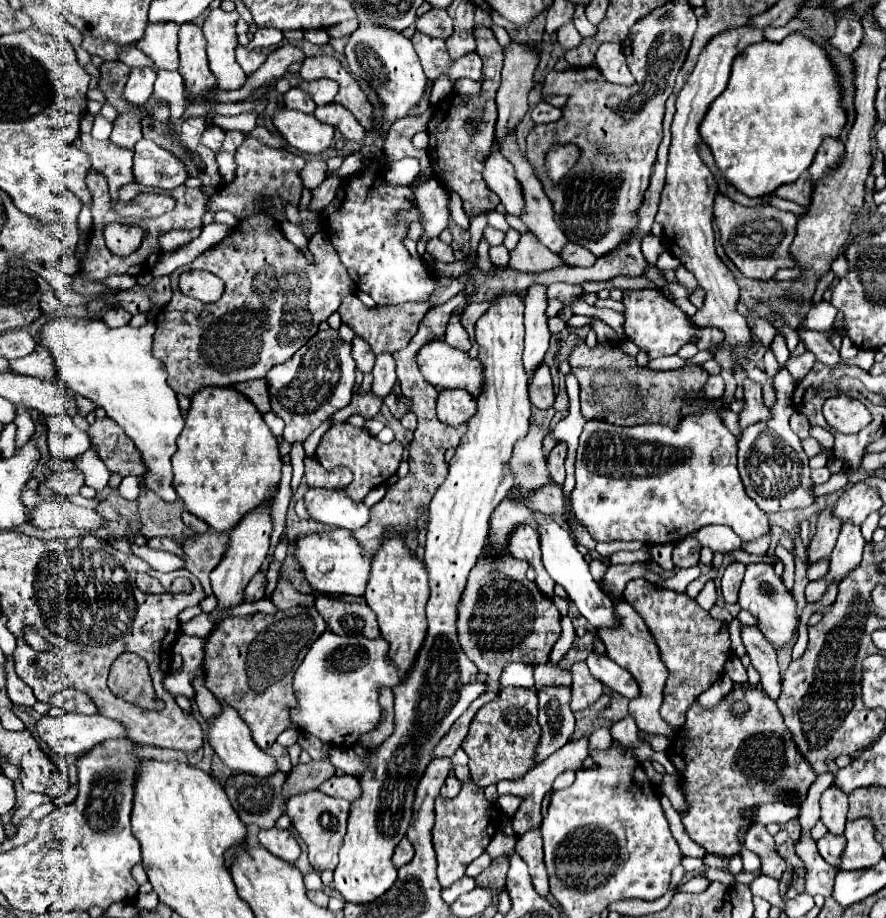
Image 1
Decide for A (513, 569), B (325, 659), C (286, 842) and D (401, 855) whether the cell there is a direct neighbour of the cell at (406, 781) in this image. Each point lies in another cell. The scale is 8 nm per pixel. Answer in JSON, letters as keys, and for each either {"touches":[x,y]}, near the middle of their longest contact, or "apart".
{"A":{"touches":[457,616]},"B":{"touches":[343,747]},"C":"apart","D":{"touches":[393,852]}}

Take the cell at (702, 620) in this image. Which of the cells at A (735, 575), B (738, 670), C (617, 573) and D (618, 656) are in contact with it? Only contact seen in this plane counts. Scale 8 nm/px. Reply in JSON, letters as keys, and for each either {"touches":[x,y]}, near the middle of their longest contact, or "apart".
{"A":"apart","B":{"touches":[725,664]},"C":{"touches":[628,583]},"D":{"touches":[660,658]}}

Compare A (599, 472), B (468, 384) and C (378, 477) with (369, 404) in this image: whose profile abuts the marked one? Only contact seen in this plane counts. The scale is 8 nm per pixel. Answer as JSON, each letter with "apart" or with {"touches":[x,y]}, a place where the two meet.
{"A":"apart","B":"apart","C":{"touches":[339,422]}}

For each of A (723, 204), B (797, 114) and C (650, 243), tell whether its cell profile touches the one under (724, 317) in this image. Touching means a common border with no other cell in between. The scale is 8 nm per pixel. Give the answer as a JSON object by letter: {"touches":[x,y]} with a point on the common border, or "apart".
{"A":{"touches":[712,207]},"B":{"touches":[724,89]},"C":{"touches":[662,242]}}

